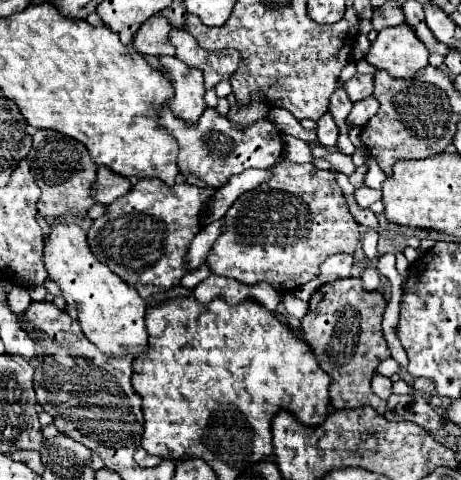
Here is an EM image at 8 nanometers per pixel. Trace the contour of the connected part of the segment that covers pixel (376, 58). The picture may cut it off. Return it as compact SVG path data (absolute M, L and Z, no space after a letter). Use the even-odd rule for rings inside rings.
M408 24L384 28L366 54L366 62L376 70L386 70L396 78L410 78L428 66L428 48L416 38Z

